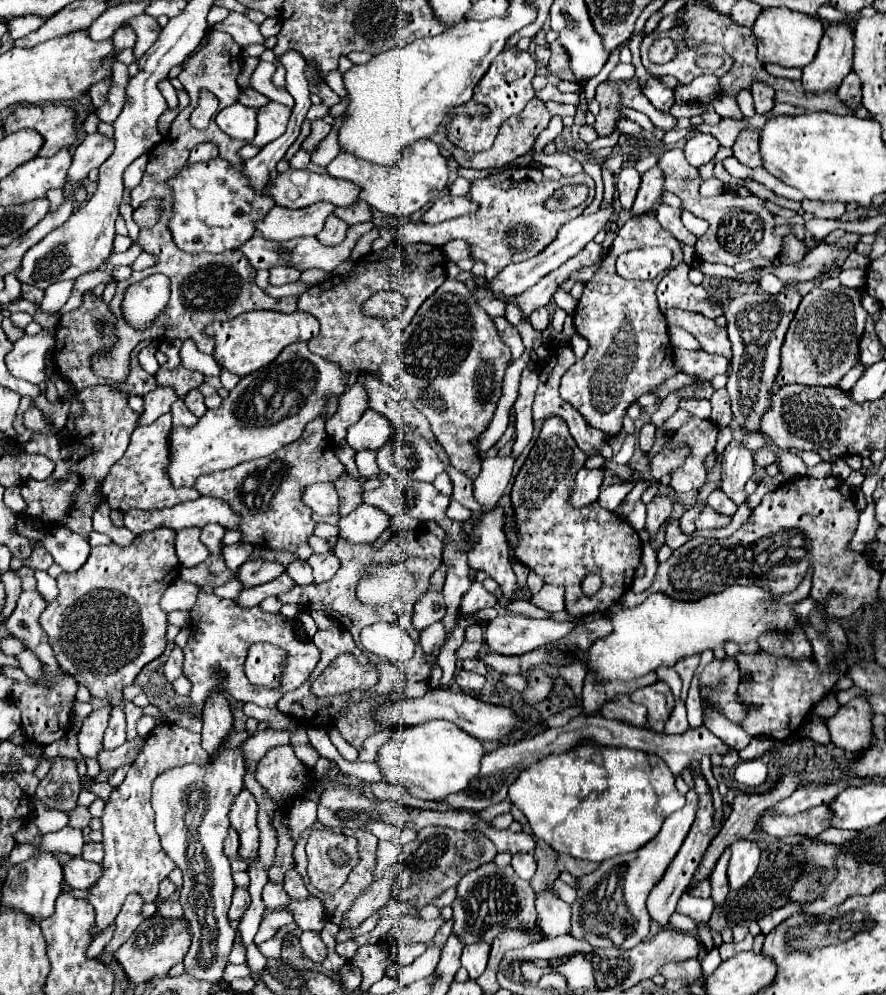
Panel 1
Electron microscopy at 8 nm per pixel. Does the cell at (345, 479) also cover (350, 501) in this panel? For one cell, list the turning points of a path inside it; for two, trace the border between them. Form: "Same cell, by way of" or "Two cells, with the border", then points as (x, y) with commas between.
Same cell, by way of (348, 490)

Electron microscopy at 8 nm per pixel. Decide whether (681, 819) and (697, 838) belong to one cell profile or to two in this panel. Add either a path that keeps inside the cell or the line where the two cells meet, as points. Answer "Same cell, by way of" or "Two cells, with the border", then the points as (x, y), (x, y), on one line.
Two cells, with the border (661, 879), (664, 876), (664, 872), (669, 868), (670, 862), (682, 847), (694, 823), (699, 803), (699, 796), (694, 789)

